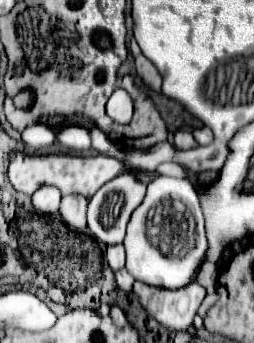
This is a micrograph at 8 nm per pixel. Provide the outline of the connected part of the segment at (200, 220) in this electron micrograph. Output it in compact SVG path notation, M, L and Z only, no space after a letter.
M157 177L147 185L143 203L133 211L125 235L127 271L141 283L181 289L195 281L207 251L205 217L195 187L187 179Z

